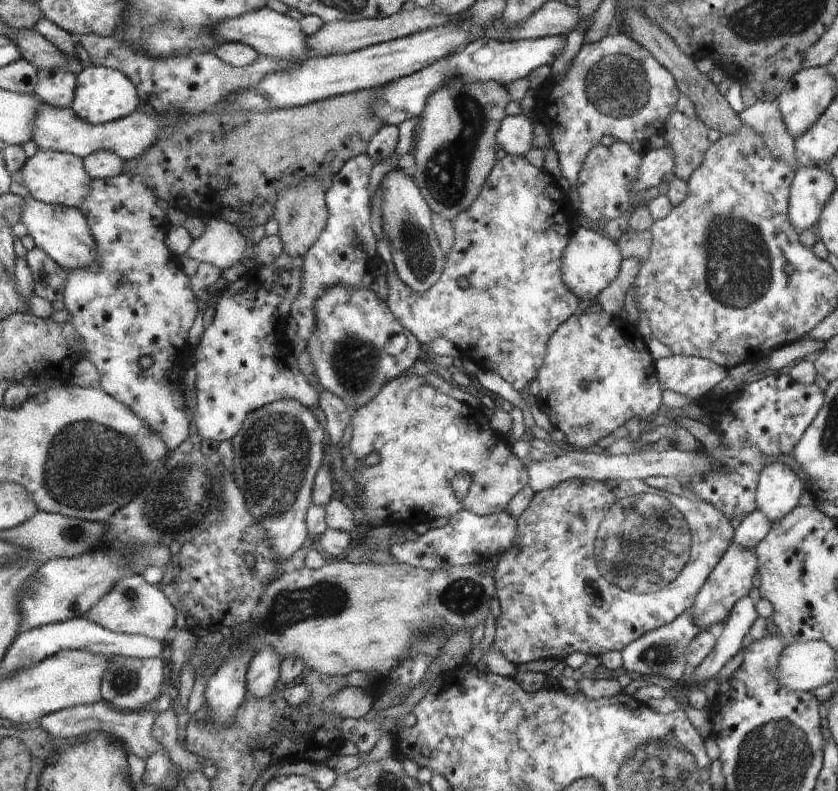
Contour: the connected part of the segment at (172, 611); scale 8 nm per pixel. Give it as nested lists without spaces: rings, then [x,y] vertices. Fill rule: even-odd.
[[[134,575],[122,578],[86,617],[112,632],[148,635],[163,642],[176,626],[177,611],[175,603],[168,598],[165,590],[144,580],[143,575]]]

